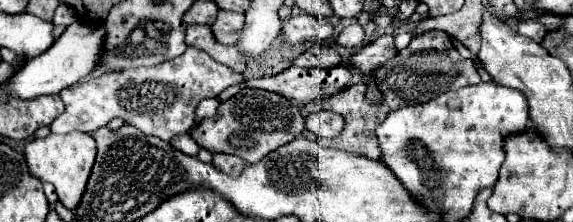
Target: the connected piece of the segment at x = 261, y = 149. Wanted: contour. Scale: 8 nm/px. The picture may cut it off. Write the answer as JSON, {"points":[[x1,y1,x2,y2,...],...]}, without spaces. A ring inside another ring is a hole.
{"points":[[242,88,234,98,218,106,216,116,202,120,196,128,190,130,190,134,198,142,198,146,210,152,236,154,246,162,254,164,260,162,272,150,292,142,304,132,304,128,306,124,300,114,300,108,290,104,284,96,266,90]]}

